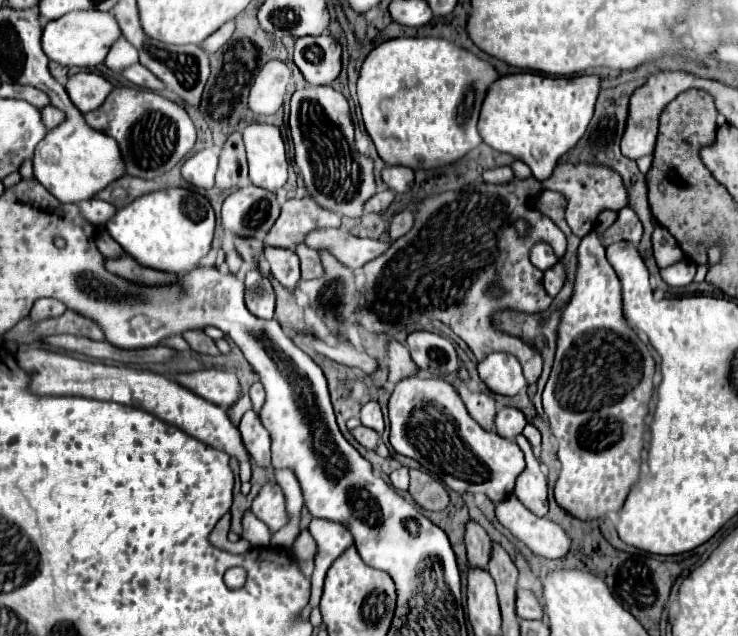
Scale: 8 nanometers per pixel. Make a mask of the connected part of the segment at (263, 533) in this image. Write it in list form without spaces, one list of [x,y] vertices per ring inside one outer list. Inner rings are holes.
[[[246,513],[246,515],[244,515],[242,525],[244,525],[242,537],[244,537],[246,541],[250,541],[252,547],[268,547],[268,545],[270,545],[272,531],[270,531],[260,519],[256,519],[252,513]]]

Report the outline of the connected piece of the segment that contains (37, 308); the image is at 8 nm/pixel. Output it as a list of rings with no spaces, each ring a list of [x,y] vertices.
[[[44,297],[44,299],[38,299],[38,301],[34,303],[34,307],[32,307],[30,311],[30,317],[32,317],[34,321],[40,321],[40,319],[46,319],[46,317],[59,317],[66,310],[67,307],[64,303],[56,301],[53,297]]]

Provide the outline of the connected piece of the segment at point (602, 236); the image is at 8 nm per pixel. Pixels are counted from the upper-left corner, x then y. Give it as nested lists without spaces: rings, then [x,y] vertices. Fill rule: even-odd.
[[[624,207],[618,211],[618,219],[604,233],[598,231],[596,235],[604,247],[608,247],[614,241],[622,241],[622,239],[638,245],[642,239],[642,231],[644,231],[642,223],[640,219],[636,219],[636,213],[632,211],[632,207]]]

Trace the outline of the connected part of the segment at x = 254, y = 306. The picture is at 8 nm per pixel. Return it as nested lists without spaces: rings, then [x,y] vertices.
[[[250,269],[246,273],[246,307],[260,319],[274,317],[274,289],[270,279],[258,269]]]

